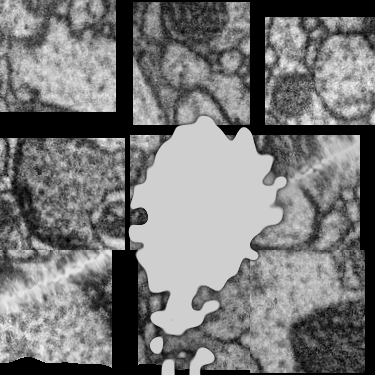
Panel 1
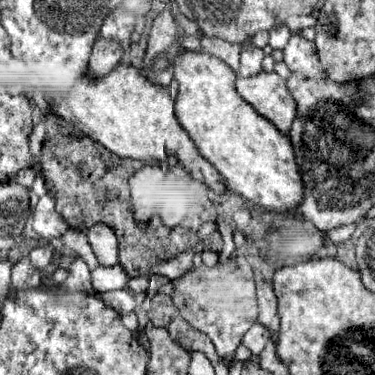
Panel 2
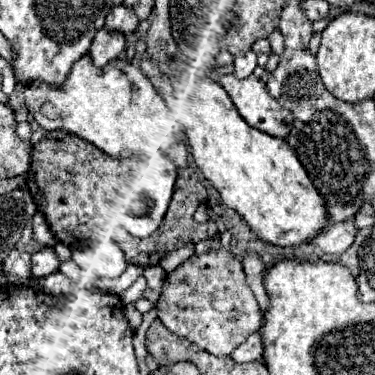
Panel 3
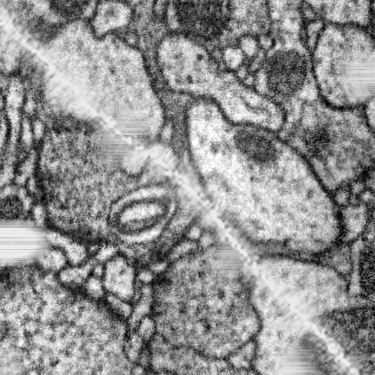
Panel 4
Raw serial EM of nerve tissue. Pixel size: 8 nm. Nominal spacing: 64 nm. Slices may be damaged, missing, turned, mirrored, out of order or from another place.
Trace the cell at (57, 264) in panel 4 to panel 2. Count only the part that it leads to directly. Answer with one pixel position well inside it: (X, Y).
(39, 258)

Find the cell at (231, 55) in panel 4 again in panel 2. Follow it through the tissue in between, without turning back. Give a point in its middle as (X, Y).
(251, 60)

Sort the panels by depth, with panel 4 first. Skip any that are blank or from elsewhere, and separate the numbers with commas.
4, 1, 3, 2

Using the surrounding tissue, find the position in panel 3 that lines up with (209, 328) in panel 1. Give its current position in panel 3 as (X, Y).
(199, 337)

